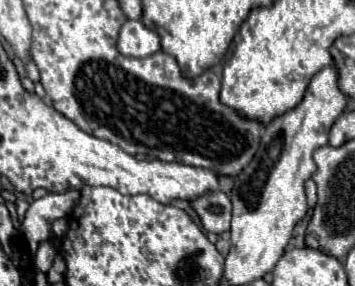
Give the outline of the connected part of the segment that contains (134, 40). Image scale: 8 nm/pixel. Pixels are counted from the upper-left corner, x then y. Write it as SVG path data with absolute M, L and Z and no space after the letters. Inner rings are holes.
M127 20L119 30L117 50L129 58L147 58L161 50L161 40L141 20Z

